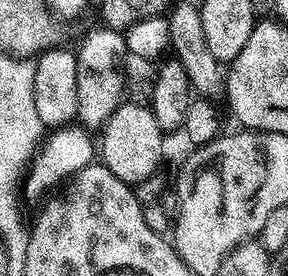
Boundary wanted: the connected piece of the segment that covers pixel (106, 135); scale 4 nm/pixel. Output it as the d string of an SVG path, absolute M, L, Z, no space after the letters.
M122 102L104 128L100 129L99 160L107 170L111 170L111 174L115 174L115 178L124 184L136 186L158 171L163 131L149 106L129 103Z

